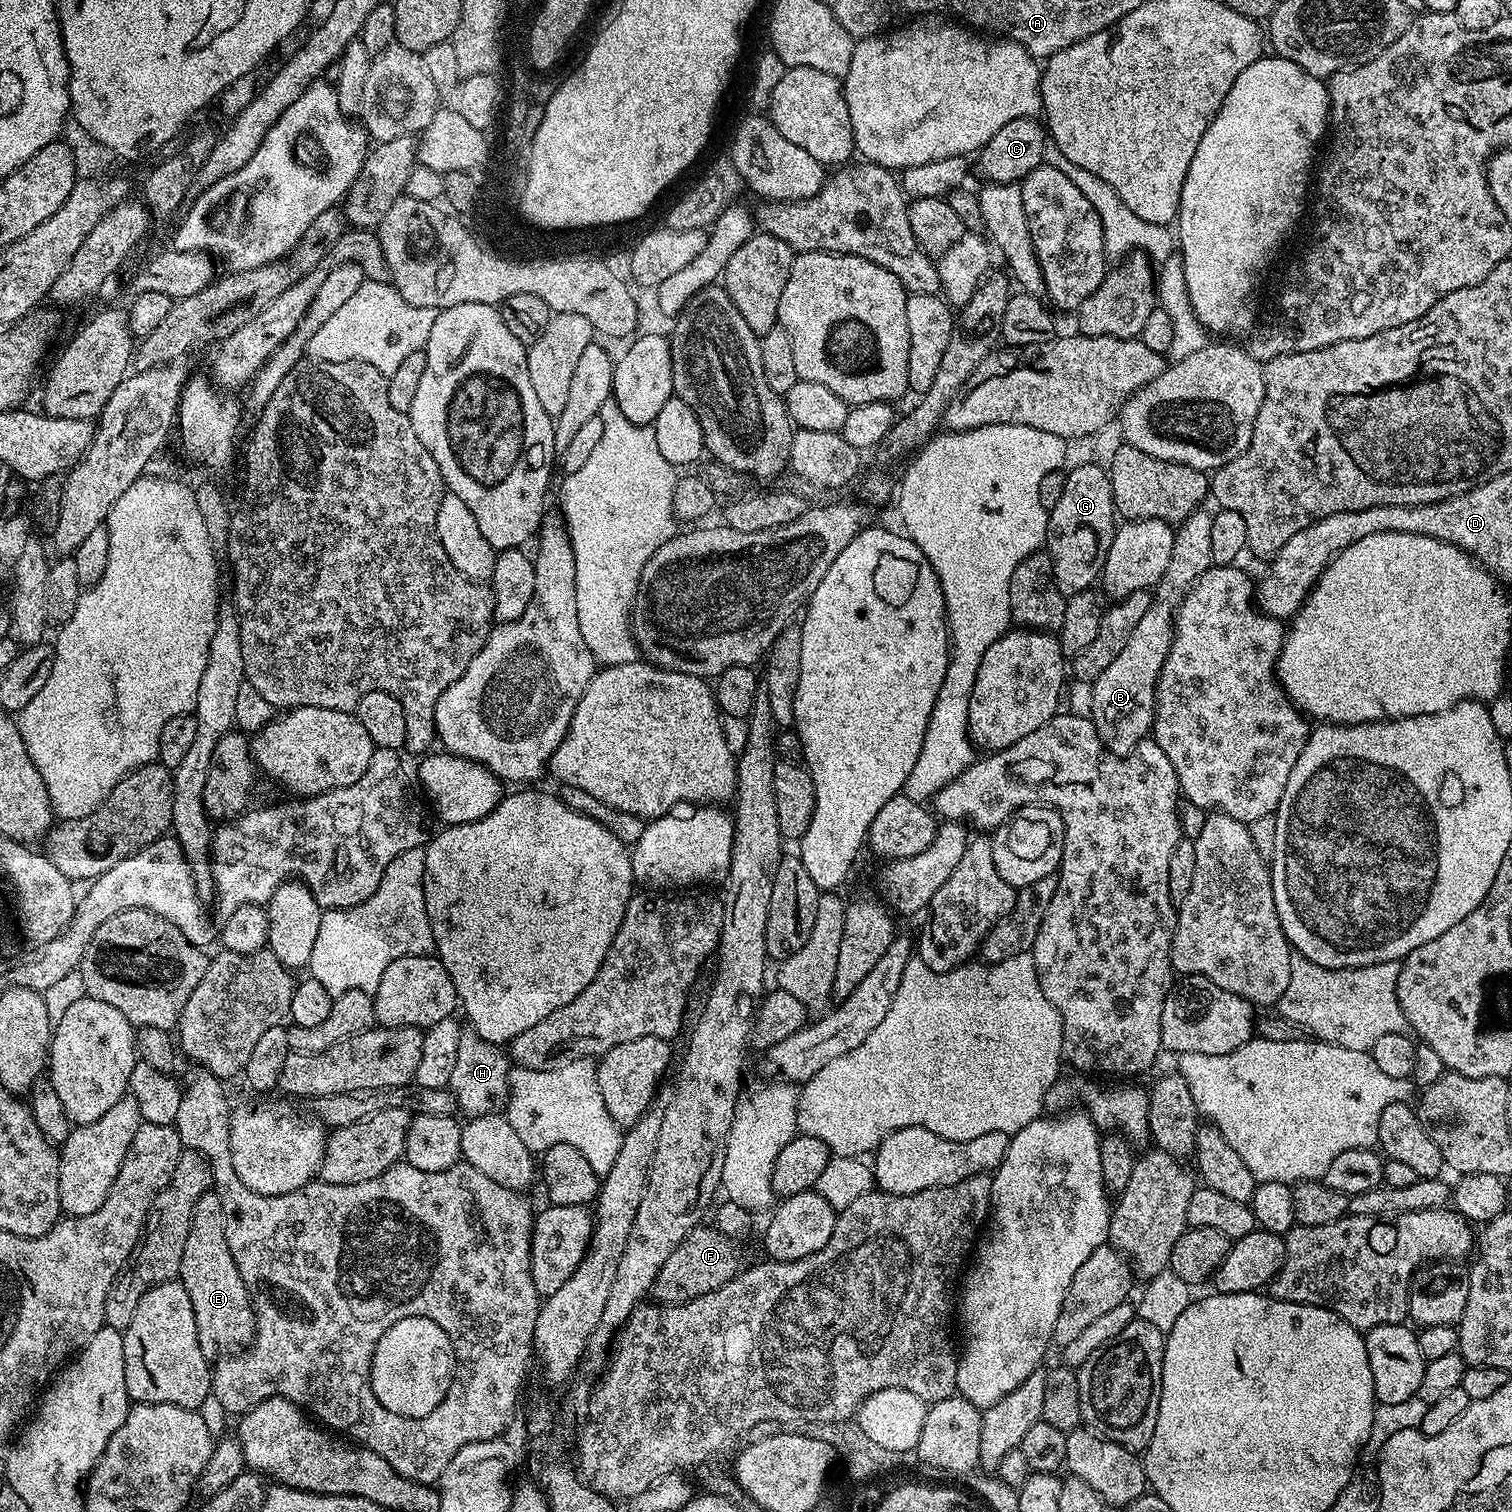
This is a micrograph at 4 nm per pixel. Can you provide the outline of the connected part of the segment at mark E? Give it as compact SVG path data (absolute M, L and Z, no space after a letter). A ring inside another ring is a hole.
M214 1190L202 1194L202 1198L198 1198L198 1206L194 1206L194 1218L190 1218L190 1234L186 1234L186 1250L182 1250L178 1279L186 1286L186 1294L190 1294L190 1306L194 1306L194 1322L198 1326L198 1342L202 1346L202 1354L209 1362L239 1353L251 1345L252 1339L256 1337L256 1315L250 1294L242 1282L242 1274L238 1274L238 1266L234 1266L230 1246L226 1246L226 1214L222 1214L222 1202Z

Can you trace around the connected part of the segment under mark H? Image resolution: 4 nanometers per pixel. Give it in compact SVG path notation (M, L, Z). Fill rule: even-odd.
M471 1030L461 1031L460 1037L458 1038L458 1059L454 1061L454 1071L450 1074L450 1082L448 1083L448 1088L454 1094L456 1099L456 1107L461 1113L465 1112L465 1117L471 1118L474 1116L491 1116L493 1114L499 1113L501 1109L505 1107L508 1103L508 1073L510 1071L510 1060L506 1055L505 1049L499 1044L491 1044L486 1042L479 1036L476 1032Z

